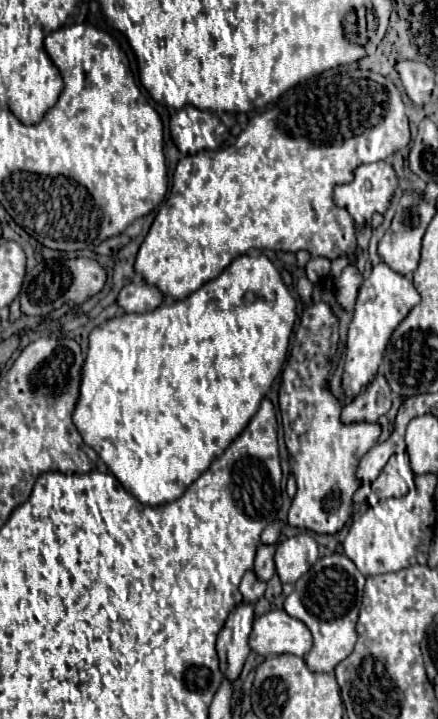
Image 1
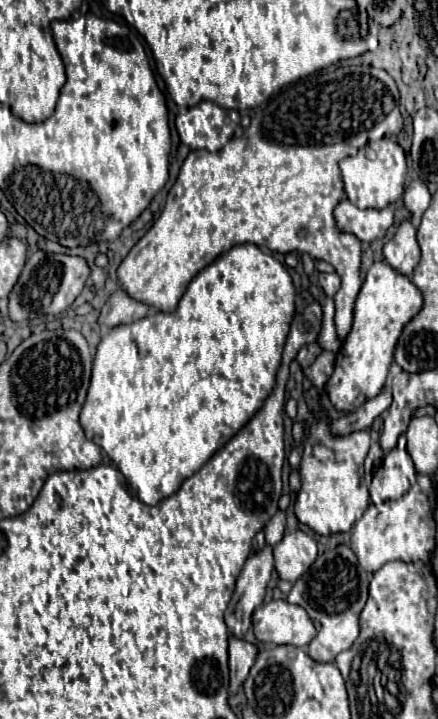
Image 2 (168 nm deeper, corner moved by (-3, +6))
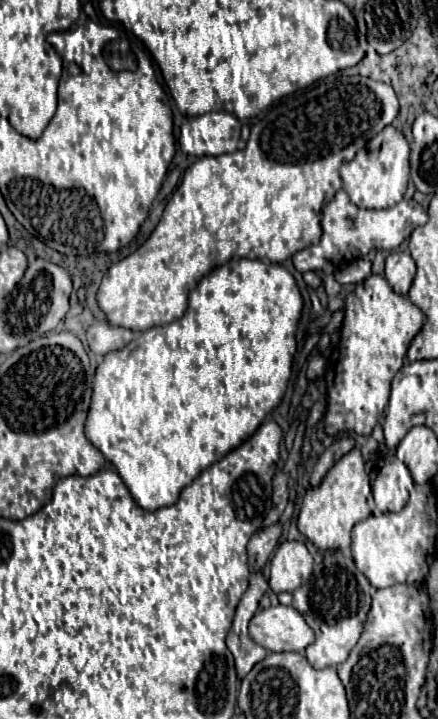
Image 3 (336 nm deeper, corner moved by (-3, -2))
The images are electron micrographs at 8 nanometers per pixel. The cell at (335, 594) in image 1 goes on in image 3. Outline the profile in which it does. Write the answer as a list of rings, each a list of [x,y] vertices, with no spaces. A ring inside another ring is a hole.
[[[340,551],[326,553],[312,577],[292,593],[292,607],[302,613],[316,633],[316,641],[306,649],[306,657],[314,669],[336,667],[348,659],[348,653],[358,643],[364,619],[370,611],[370,593],[372,585],[368,579],[356,569],[354,561],[344,557]]]

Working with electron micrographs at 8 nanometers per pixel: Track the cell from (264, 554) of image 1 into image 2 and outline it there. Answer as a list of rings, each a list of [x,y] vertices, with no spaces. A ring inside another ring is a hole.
[[[278,511],[274,515],[274,519],[270,519],[270,523],[266,523],[264,527],[264,535],[266,535],[266,545],[276,545],[282,537],[284,537],[284,525],[286,525],[286,517],[282,511]]]

